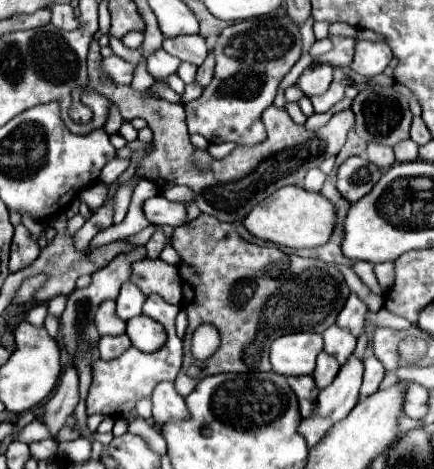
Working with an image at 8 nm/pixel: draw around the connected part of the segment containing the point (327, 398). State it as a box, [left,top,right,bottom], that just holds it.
[301,355,363,447]

